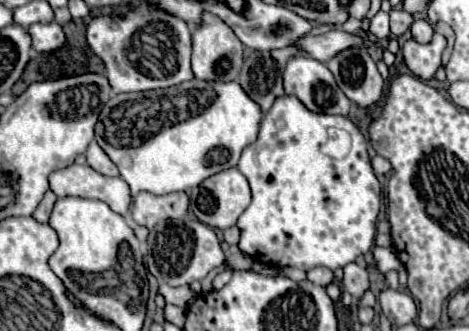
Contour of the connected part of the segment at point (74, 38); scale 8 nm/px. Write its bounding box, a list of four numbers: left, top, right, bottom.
[24,21,104,83]

